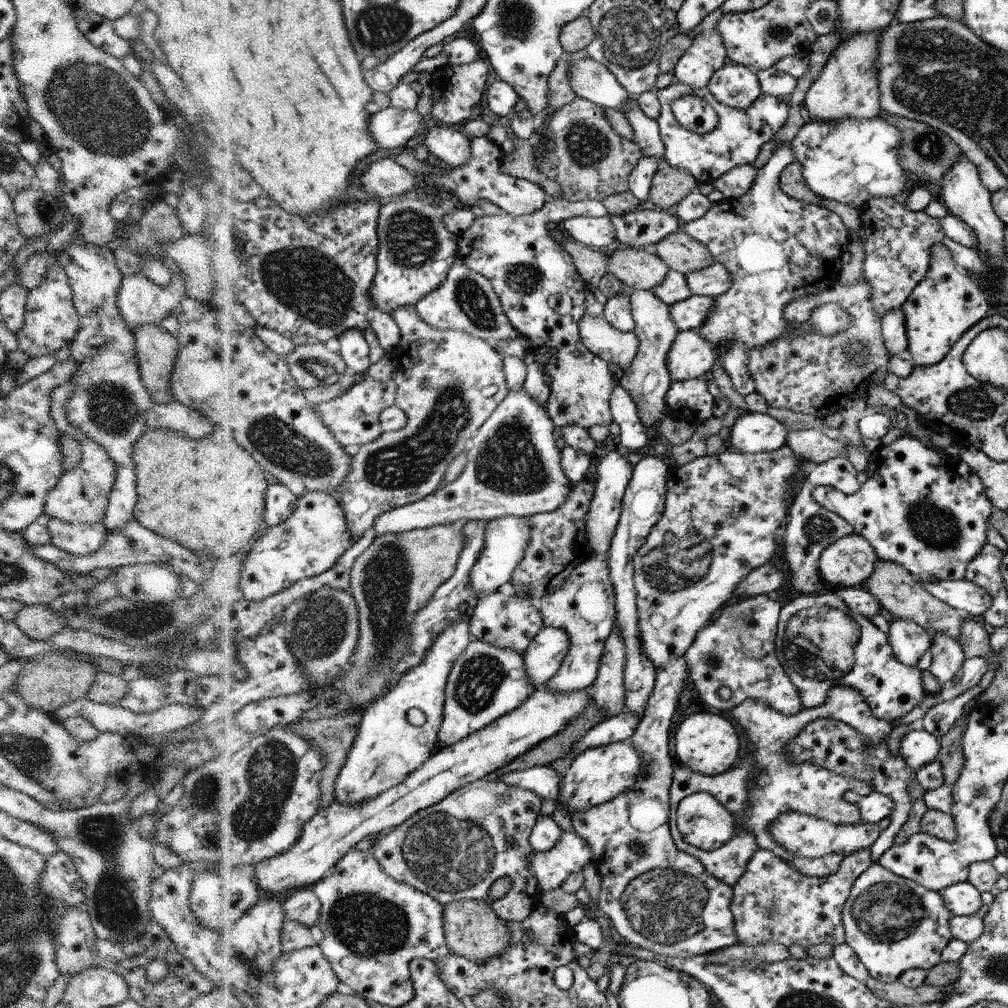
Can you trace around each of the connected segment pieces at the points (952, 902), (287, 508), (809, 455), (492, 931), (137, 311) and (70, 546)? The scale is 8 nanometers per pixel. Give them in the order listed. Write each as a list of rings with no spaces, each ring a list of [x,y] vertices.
[[[967,880],[953,884],[948,890],[941,891],[950,912],[958,916],[975,915],[983,905],[981,893]]]
[[[272,482],[267,495],[267,526],[277,527],[290,520],[299,507],[299,496],[284,483]]]
[[[790,429],[790,450],[802,460],[808,460],[813,466],[842,457],[842,441],[828,438],[818,430]]]
[[[458,900],[445,905],[445,909],[446,936],[454,954],[482,963],[494,956],[500,956],[510,947],[509,924],[484,900]]]
[[[142,272],[123,277],[116,304],[120,314],[122,314],[124,318],[124,322],[126,322],[126,326],[134,331],[138,326],[144,326],[144,324],[160,325],[160,322],[162,322],[166,316],[170,315],[172,310],[178,306],[178,303],[182,300],[182,296],[184,296],[186,292],[186,285],[182,273],[173,274],[170,284],[163,286],[156,285]]]
[[[49,518],[46,526],[51,534],[51,543],[74,556],[90,556],[92,552],[102,548],[106,538],[107,528],[103,522],[68,524]]]

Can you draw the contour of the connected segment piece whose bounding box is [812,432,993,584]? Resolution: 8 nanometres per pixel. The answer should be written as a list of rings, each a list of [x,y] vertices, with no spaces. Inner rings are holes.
[[[907,432],[887,446],[880,445],[870,455],[865,472],[867,482],[861,485],[856,494],[847,495],[830,486],[816,486],[812,496],[822,508],[826,507],[844,518],[858,536],[865,537],[876,549],[878,559],[896,562],[928,584],[964,579],[969,564],[977,558],[987,542],[986,532],[993,516],[993,501],[986,496],[985,485],[978,473],[959,457],[927,448]]]

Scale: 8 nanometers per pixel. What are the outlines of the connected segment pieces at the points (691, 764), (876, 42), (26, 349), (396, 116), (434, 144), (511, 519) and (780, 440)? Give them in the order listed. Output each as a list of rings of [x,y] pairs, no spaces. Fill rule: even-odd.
[[[698,711],[688,715],[682,722],[678,722],[674,730],[674,752],[676,763],[693,769],[694,772],[706,776],[721,775],[729,771],[740,759],[740,736],[734,726],[720,714]]]
[[[874,30],[848,36],[831,52],[822,74],[811,84],[802,104],[812,118],[833,123],[850,118],[870,120],[882,113],[877,65],[882,32]]]
[[[56,261],[50,266],[47,278],[42,281],[42,284],[28,293],[24,324],[16,334],[18,350],[28,355],[30,359],[55,356],[58,350],[71,346],[80,328],[79,322],[80,315],[72,300],[70,282],[66,272]]]
[[[394,106],[384,109],[370,118],[370,132],[380,144],[380,148],[388,148],[392,151],[395,148],[406,149],[408,142],[412,142],[420,130],[426,126],[426,118],[418,114],[418,110],[402,110]]]
[[[444,124],[431,128],[425,139],[430,150],[450,166],[462,166],[464,162],[470,162],[470,142],[471,138],[462,130]]]
[[[504,516],[504,518],[489,520],[488,525],[485,548],[481,552],[481,559],[478,560],[477,566],[473,568],[473,574],[470,575],[472,594],[476,598],[498,591],[499,586],[511,580],[514,570],[525,556],[526,548],[529,548],[530,536],[533,534],[530,517]]]
[[[747,411],[730,428],[728,442],[741,453],[774,452],[786,445],[789,428],[769,414]]]

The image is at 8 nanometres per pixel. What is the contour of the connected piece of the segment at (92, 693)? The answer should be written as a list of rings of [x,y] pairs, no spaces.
[[[99,670],[85,697],[102,704],[118,705],[118,700],[122,700],[126,694],[128,683],[124,678]]]

